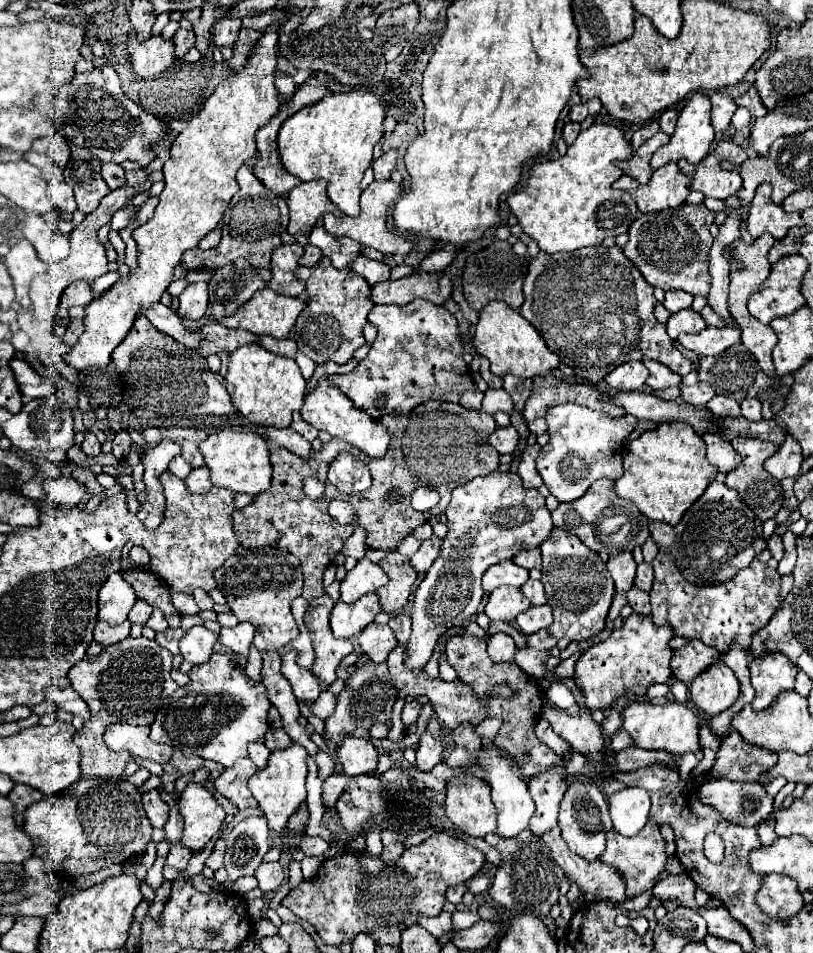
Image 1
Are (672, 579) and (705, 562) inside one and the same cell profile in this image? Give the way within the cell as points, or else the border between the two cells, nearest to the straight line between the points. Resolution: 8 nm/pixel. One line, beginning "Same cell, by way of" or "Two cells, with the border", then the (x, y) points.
Two cells, with the border (660, 551), (673, 555), (674, 564), (683, 574), (683, 577), (689, 583), (699, 587), (730, 582), (740, 570), (748, 568), (757, 559)

